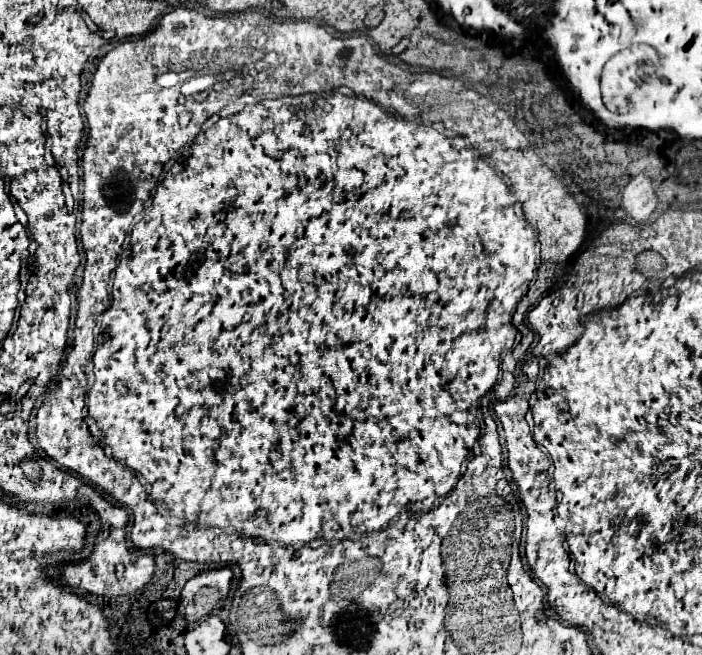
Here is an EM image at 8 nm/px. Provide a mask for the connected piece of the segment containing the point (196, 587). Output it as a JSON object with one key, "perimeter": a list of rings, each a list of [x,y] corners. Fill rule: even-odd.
{"perimeter":[[[230,568],[200,572],[186,582],[178,600],[178,614],[182,614],[190,624],[206,618],[220,600],[228,598],[232,578],[234,574]]]}

